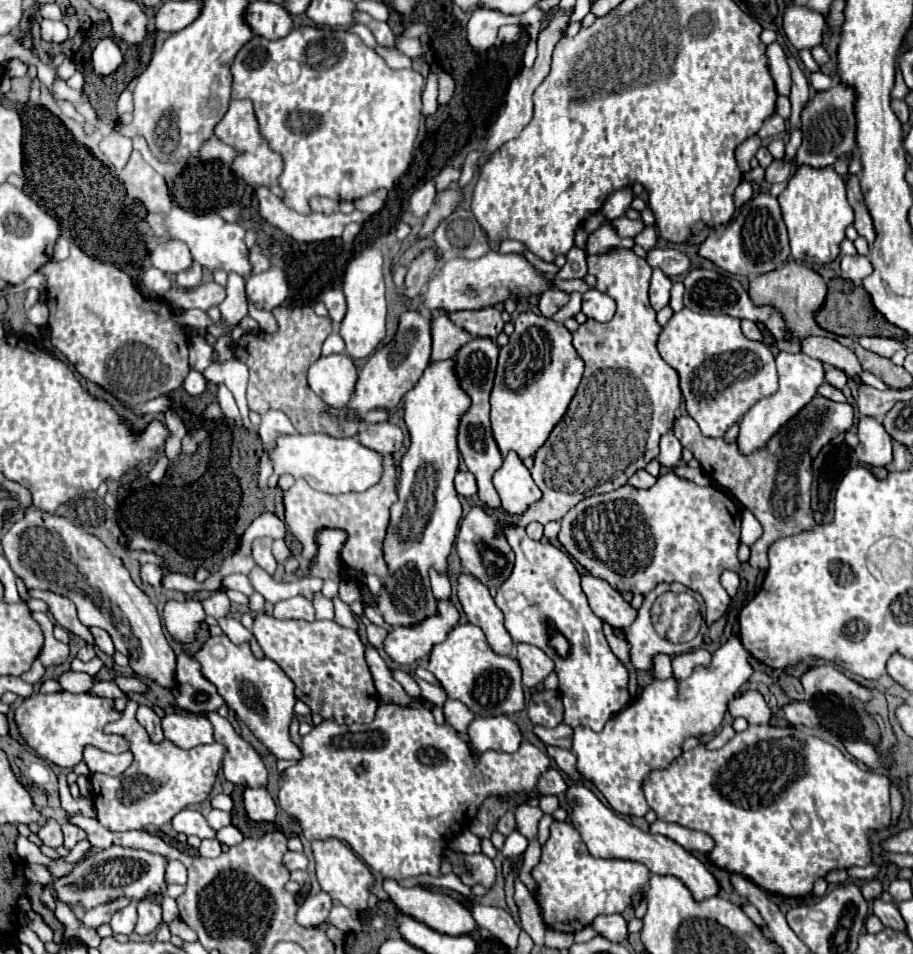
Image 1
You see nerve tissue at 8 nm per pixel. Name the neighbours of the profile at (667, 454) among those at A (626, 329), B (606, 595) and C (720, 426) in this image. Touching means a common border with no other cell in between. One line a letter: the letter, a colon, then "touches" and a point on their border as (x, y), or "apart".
A: touches (659, 442)
B: apart
C: apart

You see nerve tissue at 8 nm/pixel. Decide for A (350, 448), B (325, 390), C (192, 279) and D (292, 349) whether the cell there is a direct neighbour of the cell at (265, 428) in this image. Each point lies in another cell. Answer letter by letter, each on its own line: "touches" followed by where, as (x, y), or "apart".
A: touches (277, 437)
B: apart
C: apart
D: touches (285, 414)

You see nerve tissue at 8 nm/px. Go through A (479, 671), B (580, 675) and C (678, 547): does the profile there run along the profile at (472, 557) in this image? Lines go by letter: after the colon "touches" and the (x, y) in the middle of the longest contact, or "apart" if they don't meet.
A: apart
B: touches (513, 554)
C: apart

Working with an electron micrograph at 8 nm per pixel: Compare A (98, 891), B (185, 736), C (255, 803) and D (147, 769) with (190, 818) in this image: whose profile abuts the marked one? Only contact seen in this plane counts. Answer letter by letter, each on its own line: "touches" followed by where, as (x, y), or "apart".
A: apart
B: apart
C: apart
D: touches (182, 809)

